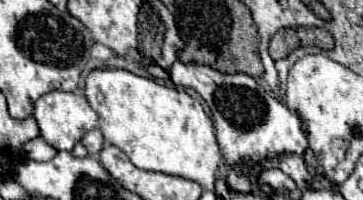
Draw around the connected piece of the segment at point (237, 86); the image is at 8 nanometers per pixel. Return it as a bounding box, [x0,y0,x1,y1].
[168,61,308,171]

